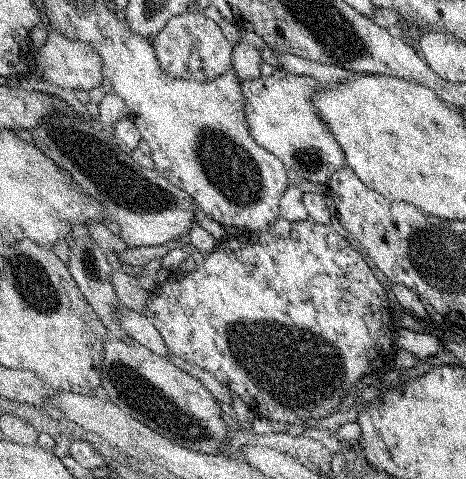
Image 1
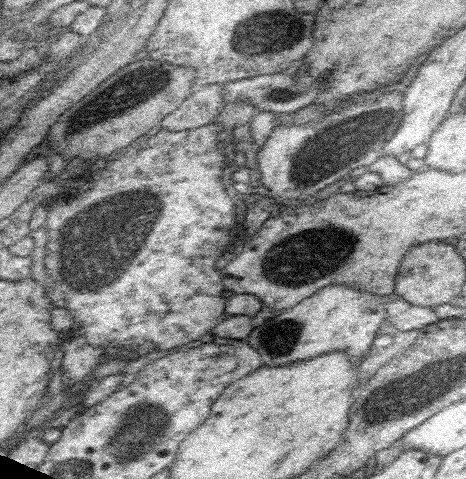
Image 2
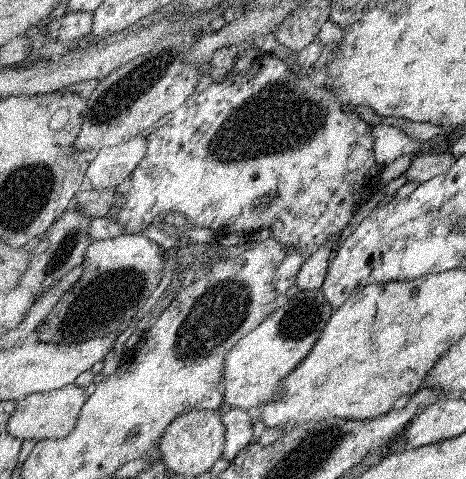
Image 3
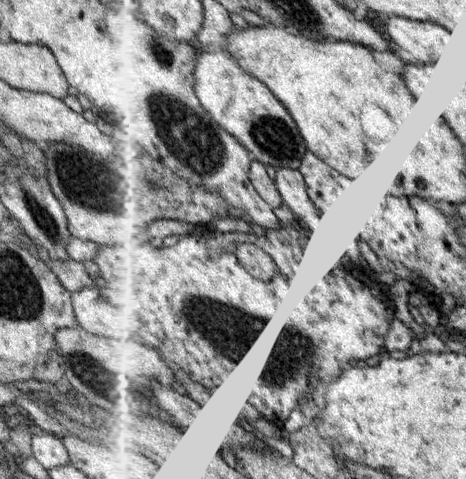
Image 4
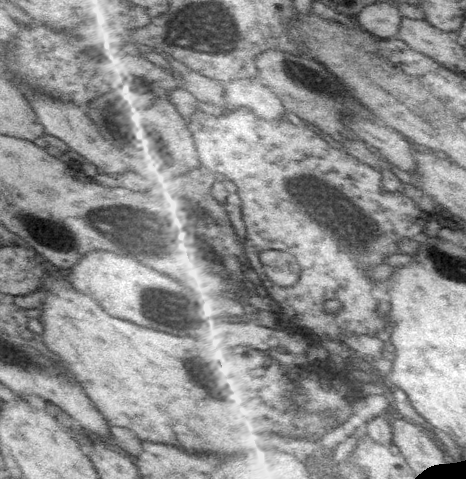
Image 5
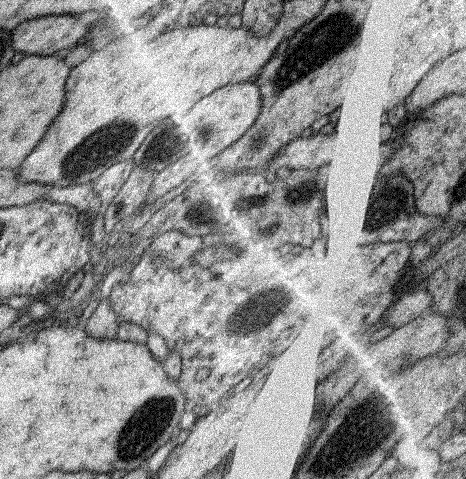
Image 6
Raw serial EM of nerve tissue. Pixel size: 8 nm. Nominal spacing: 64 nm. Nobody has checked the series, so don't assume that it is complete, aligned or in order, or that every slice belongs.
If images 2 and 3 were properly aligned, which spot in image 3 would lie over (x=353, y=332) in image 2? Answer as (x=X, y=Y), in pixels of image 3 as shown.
(x=275, y=385)

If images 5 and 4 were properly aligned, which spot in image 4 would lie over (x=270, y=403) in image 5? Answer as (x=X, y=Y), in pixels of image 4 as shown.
(x=403, y=219)

